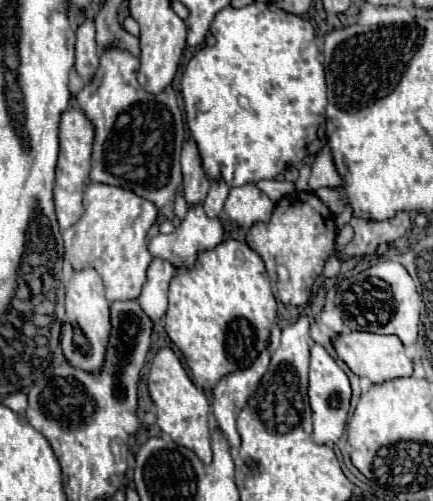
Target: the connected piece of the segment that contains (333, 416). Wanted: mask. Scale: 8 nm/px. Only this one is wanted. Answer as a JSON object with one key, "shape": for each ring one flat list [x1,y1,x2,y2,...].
{"shape":[[311,345,311,369,309,369,309,405,313,411,313,441,319,445,337,443,345,431,347,411,351,399,351,385,345,371,335,363,335,359,325,351,323,345]]}

